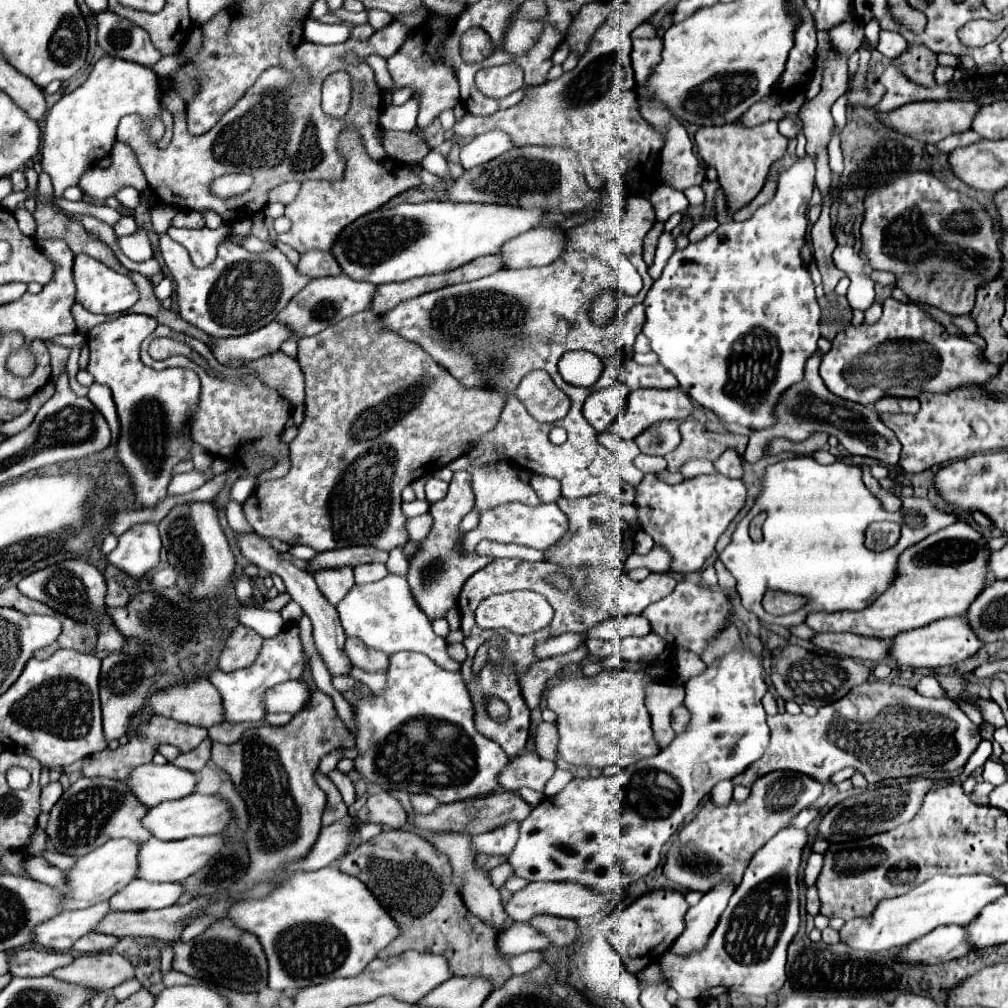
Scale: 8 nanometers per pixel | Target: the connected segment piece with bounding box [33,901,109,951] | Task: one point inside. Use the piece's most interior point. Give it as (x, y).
(58, 934)

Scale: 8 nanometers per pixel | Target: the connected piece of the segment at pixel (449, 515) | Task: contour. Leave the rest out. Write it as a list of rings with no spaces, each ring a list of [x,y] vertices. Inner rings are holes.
[[[467,471],[453,473],[447,497],[433,503],[429,509],[429,513],[433,517],[433,527],[431,527],[429,535],[417,543],[417,551],[409,559],[407,583],[411,587],[411,593],[415,597],[419,609],[429,617],[429,621],[445,617],[445,613],[451,607],[455,607],[465,581],[475,571],[483,569],[487,563],[493,561],[493,557],[461,551],[461,535],[463,533],[459,529],[459,523],[471,511],[473,501],[475,501],[475,497],[471,491],[471,473],[467,473]]]

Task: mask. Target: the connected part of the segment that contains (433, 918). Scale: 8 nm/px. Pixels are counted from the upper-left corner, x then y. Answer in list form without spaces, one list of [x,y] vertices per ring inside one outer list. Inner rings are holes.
[[[397,829],[397,831],[381,831],[377,837],[373,837],[367,843],[361,843],[357,847],[351,847],[337,863],[335,863],[343,873],[357,877],[363,881],[369,891],[373,891],[375,899],[381,903],[381,907],[391,915],[391,919],[397,923],[401,933],[389,943],[383,951],[379,951],[377,957],[393,957],[401,955],[405,951],[419,951],[419,953],[433,953],[433,955],[443,955],[451,967],[451,973],[455,977],[483,977],[489,979],[493,989],[499,989],[505,979],[509,979],[511,969],[507,967],[507,957],[497,949],[497,931],[465,907],[463,899],[459,893],[453,891],[451,887],[451,863],[449,859],[437,851],[427,839],[413,831]]]

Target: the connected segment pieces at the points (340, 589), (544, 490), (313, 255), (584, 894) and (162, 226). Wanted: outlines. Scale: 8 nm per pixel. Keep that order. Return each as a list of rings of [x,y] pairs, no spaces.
[[[337,567],[337,569],[319,569],[313,573],[313,579],[323,593],[323,597],[331,603],[337,605],[349,589],[355,585],[353,579],[353,567]]]
[[[533,475],[533,489],[543,504],[553,503],[561,496],[561,485],[555,477],[547,475]]]
[[[309,251],[301,255],[297,271],[311,279],[341,275],[341,267],[337,267],[337,261],[333,259],[333,255],[329,255],[329,251]]]
[[[529,883],[521,891],[513,893],[513,897],[505,903],[505,911],[513,921],[529,921],[535,915],[555,915],[565,919],[583,919],[595,915],[599,911],[609,909],[609,899],[593,895],[587,887],[579,887],[577,883]]]
[[[163,205],[151,207],[151,209],[149,209],[149,215],[151,215],[153,231],[155,231],[157,235],[163,235],[163,233],[169,229],[171,219],[173,219],[175,213],[177,213],[177,207],[163,207]]]

